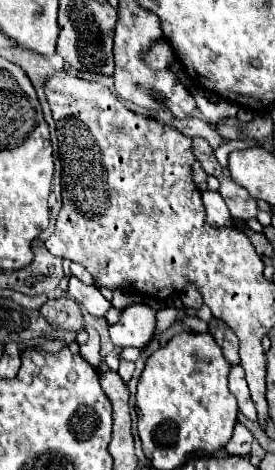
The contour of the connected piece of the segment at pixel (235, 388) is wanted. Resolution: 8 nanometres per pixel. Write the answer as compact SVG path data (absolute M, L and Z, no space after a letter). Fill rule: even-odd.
M237 364L237 366L231 366L231 372L229 372L229 390L231 390L231 394L237 398L239 410L241 410L249 420L257 420L257 410L255 410L255 404L253 404L253 400L251 400L249 388L247 388L245 372L243 372L243 368L241 368L239 364Z

